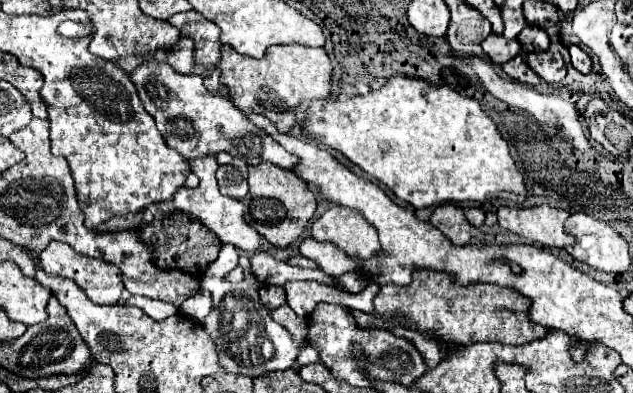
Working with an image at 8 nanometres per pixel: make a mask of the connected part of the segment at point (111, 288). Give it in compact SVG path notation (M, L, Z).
M50 242L42 252L40 252L40 262L42 262L42 268L48 272L48 274L58 274L58 276L64 276L64 278L70 278L74 280L86 294L88 298L94 302L94 304L116 304L120 300L120 294L124 290L124 284L122 284L122 274L120 270L110 264L110 262L104 262L104 260L96 260L96 258L90 258L90 256L82 256L78 252L74 252L68 244L64 242Z

